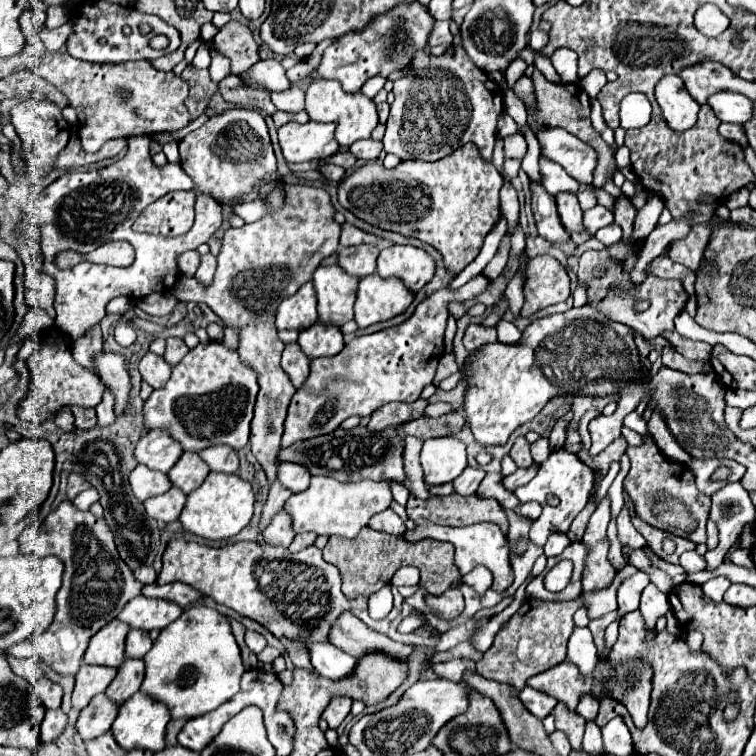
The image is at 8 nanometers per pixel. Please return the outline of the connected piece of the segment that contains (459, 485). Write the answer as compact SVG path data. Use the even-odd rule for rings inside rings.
M467 467L457 479L453 479L453 487L455 487L455 493L459 495L473 495L481 483L481 479L485 477L485 471L483 469L473 469L473 467Z

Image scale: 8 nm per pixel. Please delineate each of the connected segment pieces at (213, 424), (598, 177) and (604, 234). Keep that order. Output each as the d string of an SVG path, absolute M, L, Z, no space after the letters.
M207 343L193 347L177 365L171 367L171 379L165 387L155 389L143 403L143 427L147 431L163 429L175 441L181 443L183 451L201 451L217 443L231 445L235 451L249 443L249 423L253 419L253 405L257 397L257 381L253 369L249 369L237 355L223 343Z
M533 71L533 83L535 83L535 95L537 95L537 117L551 127L561 127L569 133L573 133L575 137L579 137L581 141L589 143L595 151L597 151L598 161L593 173L593 185L595 187L603 187L609 177L613 177L617 166L615 163L614 151L611 147L601 139L601 135L593 129L589 113L591 113L591 103L589 103L589 95L581 89L581 85L577 83L567 83L567 85L559 85L559 83L551 83L545 79L545 75L541 71Z
M611 223L609 227L599 229L599 233L595 233L595 237L603 243L603 245L613 245L621 239L621 227L617 223Z

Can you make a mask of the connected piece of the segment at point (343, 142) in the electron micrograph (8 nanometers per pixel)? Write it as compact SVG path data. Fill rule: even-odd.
M313 81L307 89L307 105L305 111L313 121L333 121L337 123L335 139L341 147L349 147L357 139L371 137L371 131L379 125L377 109L373 99L365 97L363 93L345 93L337 81Z

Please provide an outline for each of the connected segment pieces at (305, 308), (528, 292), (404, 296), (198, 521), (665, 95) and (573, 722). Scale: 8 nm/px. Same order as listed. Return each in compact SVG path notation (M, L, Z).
M305 283L299 291L281 301L277 309L277 329L307 329L317 323L317 299L313 291L313 283Z
M551 255L533 257L527 265L527 285L523 289L525 305L521 317L531 317L547 305L555 305L569 297L567 269Z
M371 273L359 279L353 321L359 325L359 329L387 321L403 313L411 305L413 297L415 295L405 289L401 279L381 279L377 273Z
M211 471L205 479L205 483L187 495L187 503L183 507L183 513L179 517L185 531L191 531L199 537L217 541L237 535L251 519L253 515L253 489L247 481L243 481L239 475L225 475Z
M665 75L655 87L657 103L673 131L687 131L697 121L699 103L689 95L679 75Z
M561 703L555 705L553 715L555 715L555 727L569 737L571 747L581 749L581 737L583 737L583 731L585 731L585 719L579 713L569 711Z

